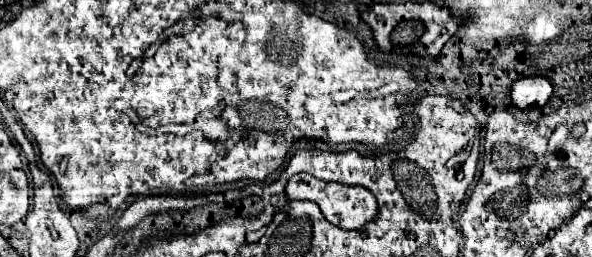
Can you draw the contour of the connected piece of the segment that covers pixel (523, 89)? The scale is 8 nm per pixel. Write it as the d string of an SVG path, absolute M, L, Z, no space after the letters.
M544 76L520 78L512 86L512 102L518 108L540 108L552 96L552 82Z

